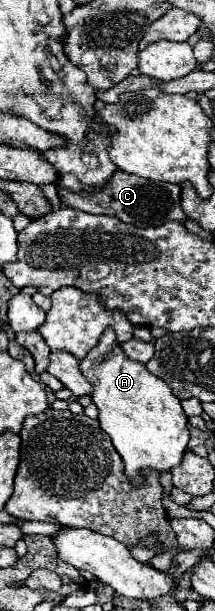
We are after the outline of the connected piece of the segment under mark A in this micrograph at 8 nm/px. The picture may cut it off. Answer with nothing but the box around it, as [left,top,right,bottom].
[81,328,189,484]

